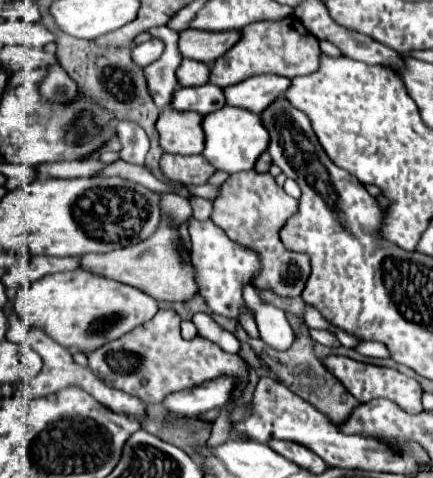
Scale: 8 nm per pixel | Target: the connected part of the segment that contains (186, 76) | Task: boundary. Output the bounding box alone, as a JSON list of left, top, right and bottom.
[176,58,210,86]

